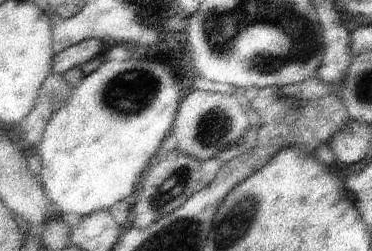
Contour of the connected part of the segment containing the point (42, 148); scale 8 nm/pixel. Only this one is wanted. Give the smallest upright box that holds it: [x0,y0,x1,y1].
[37,59,185,217]

